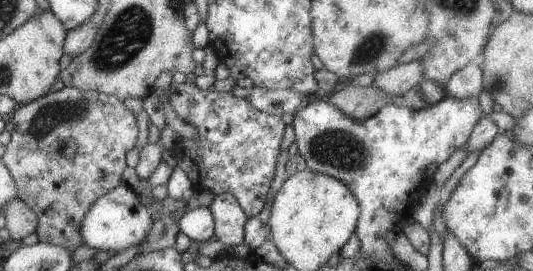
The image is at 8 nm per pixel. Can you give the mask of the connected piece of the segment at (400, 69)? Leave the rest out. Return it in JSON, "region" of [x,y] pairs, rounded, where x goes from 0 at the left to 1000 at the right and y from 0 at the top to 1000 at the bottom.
{"region":[[[788,214],[760,236],[743,232],[732,255],[705,266],[702,284],[698,321],[728,351],[754,351],[794,299],[794,232]]]}

